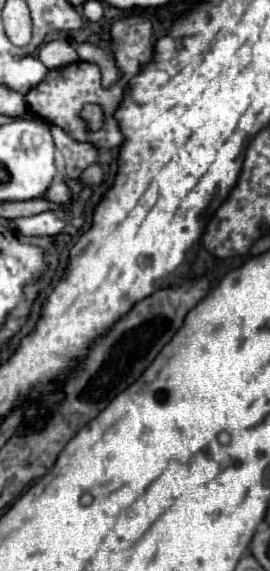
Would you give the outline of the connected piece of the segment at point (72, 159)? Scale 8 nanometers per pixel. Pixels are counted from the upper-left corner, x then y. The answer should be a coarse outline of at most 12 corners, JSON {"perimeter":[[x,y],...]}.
{"perimeter":[[51,127],[55,147],[67,161],[67,177],[77,179],[95,163],[93,145],[73,141]]}

